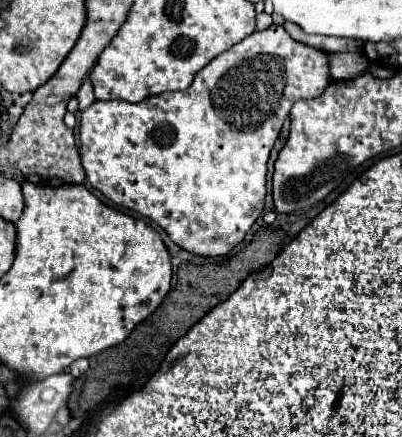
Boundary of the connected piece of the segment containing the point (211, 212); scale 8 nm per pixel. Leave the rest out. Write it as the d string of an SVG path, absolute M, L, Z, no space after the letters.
M283 25L255 31L215 57L185 91L153 95L141 103L95 101L87 107L79 123L87 181L113 203L159 223L179 247L197 255L225 255L245 239L263 211L269 151L293 103L321 95L329 81L325 51L291 39Z

